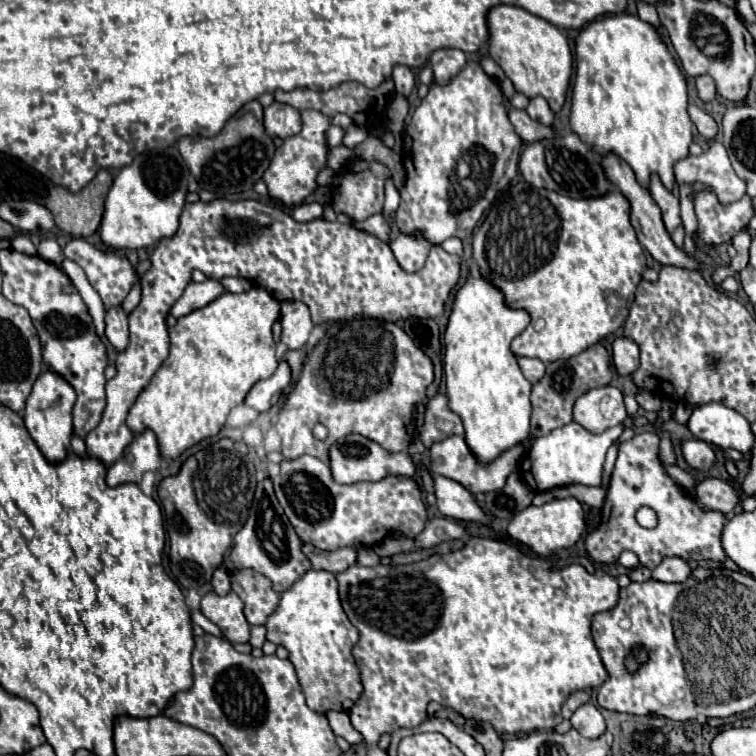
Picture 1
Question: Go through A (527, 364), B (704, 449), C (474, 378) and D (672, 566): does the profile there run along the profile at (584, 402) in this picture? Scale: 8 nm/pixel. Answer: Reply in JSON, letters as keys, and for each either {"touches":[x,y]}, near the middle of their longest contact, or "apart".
{"A":"apart","B":"apart","C":"apart","D":"apart"}

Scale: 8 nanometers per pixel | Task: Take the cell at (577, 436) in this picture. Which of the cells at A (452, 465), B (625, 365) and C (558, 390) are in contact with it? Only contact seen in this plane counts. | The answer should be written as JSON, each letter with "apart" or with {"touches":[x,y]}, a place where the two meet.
{"A":{"touches":[521,458]},"B":"apart","C":{"touches":[554,429]}}

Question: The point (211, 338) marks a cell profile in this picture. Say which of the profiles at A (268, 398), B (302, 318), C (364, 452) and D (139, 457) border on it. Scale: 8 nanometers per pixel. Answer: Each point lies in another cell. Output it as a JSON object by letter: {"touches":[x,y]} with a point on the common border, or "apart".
{"A":{"touches":[261,379]},"B":{"touches":[279,311]},"C":"apart","D":{"touches":[156,439]}}

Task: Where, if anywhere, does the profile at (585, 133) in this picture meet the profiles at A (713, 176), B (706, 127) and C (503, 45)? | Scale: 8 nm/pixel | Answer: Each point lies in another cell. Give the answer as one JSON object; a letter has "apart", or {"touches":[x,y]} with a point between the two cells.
{"A":{"touches":[674,166]},"B":{"touches":[690,118]},"C":{"touches":[574,65]}}

